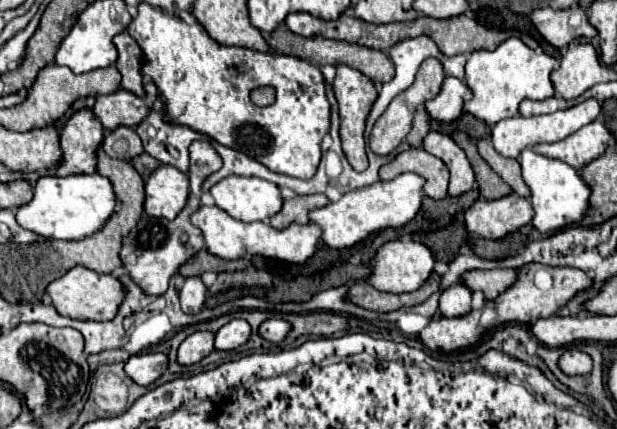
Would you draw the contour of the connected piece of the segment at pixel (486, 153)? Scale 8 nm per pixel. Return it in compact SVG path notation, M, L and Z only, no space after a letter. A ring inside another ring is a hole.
M490 139L478 141L478 153L512 187L514 193L518 193L520 197L530 197L530 189L528 189L528 185L524 185L524 179L520 175L520 163L516 159L506 159L500 153L496 153Z

